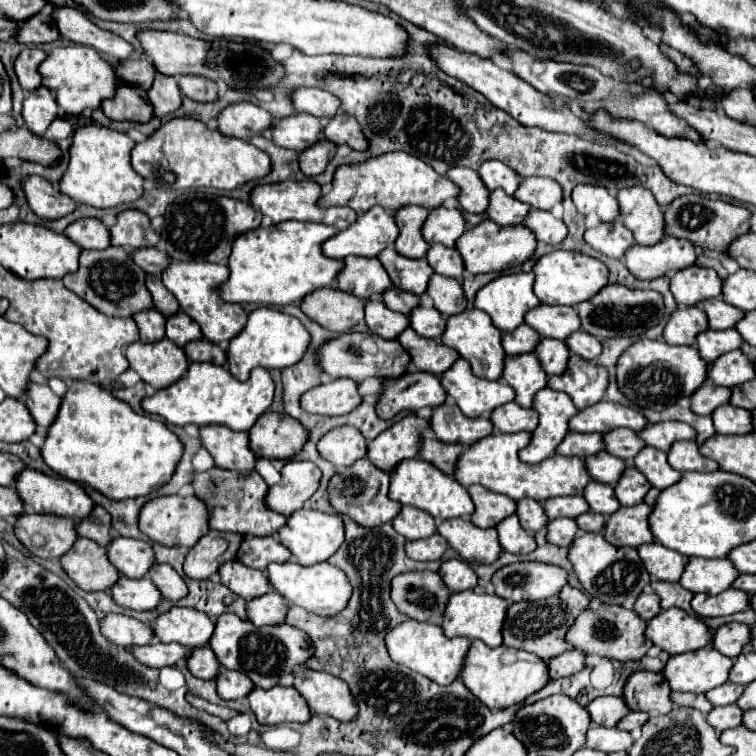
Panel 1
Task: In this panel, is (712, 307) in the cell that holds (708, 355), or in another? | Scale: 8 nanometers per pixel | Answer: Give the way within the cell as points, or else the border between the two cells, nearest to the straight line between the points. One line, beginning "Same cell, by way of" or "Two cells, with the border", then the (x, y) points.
Two cells, with the border (708, 328), (714, 330), (734, 328)

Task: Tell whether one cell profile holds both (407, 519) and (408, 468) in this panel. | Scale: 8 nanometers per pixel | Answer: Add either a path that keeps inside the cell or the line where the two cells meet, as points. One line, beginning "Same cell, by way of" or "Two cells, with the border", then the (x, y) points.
Two cells, with the border (402, 506), (415, 506), (417, 507), (417, 509), (422, 509), (423, 511), (430, 513), (436, 520)

